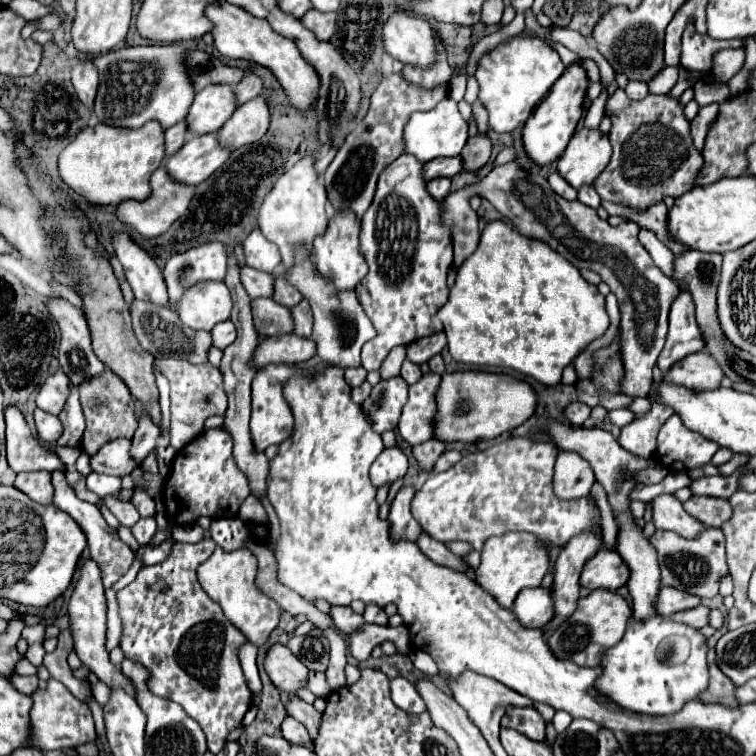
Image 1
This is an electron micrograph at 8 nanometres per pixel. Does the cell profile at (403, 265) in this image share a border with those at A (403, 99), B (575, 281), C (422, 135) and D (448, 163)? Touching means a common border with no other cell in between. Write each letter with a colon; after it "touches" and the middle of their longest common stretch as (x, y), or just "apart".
A: touches (377, 181)
B: touches (441, 307)
C: touches (415, 157)
D: touches (422, 172)

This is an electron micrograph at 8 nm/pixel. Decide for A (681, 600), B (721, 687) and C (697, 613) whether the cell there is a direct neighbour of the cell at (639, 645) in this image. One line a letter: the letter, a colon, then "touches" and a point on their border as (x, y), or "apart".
A: touches (663, 616)
B: touches (708, 682)
C: touches (684, 623)

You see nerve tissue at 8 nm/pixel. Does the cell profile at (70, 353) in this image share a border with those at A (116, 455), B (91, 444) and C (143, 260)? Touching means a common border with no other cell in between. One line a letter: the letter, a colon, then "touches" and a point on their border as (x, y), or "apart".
A: apart
B: touches (91, 378)
C: apart

